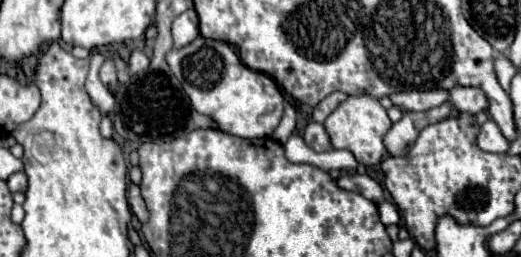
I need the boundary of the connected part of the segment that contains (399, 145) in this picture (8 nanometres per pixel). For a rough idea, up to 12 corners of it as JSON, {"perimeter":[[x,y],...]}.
{"perimeter":[[452,103],[406,111],[384,137],[390,155],[406,155],[418,133],[452,113]]}

